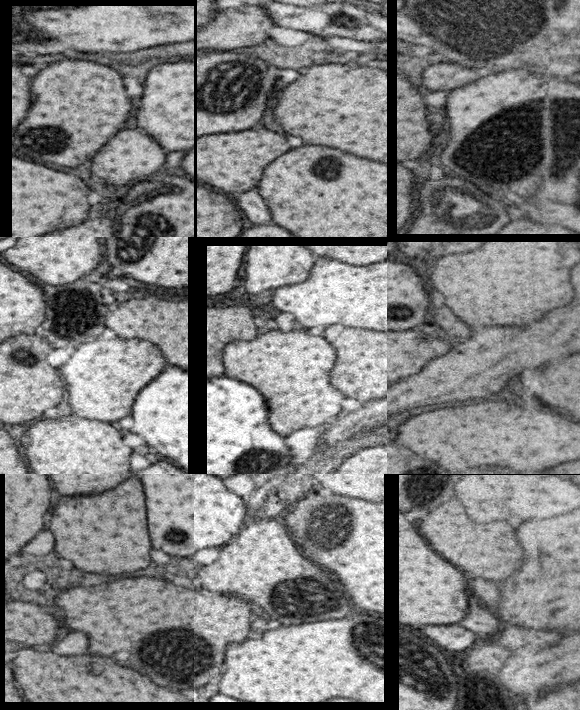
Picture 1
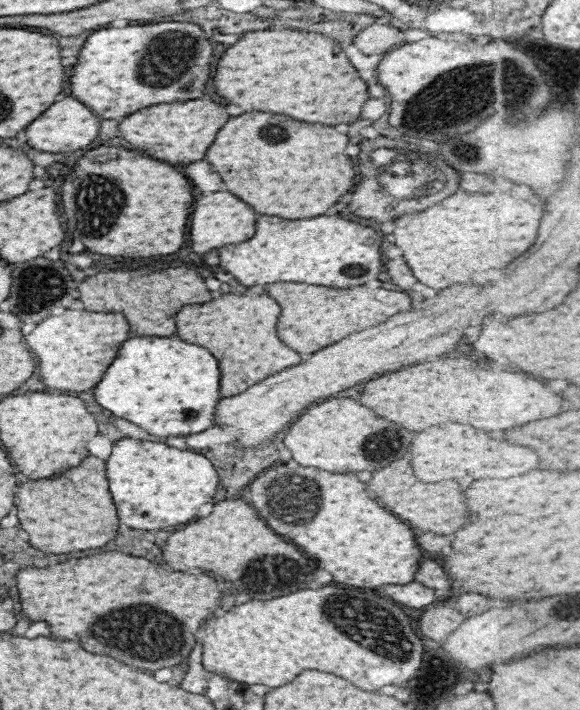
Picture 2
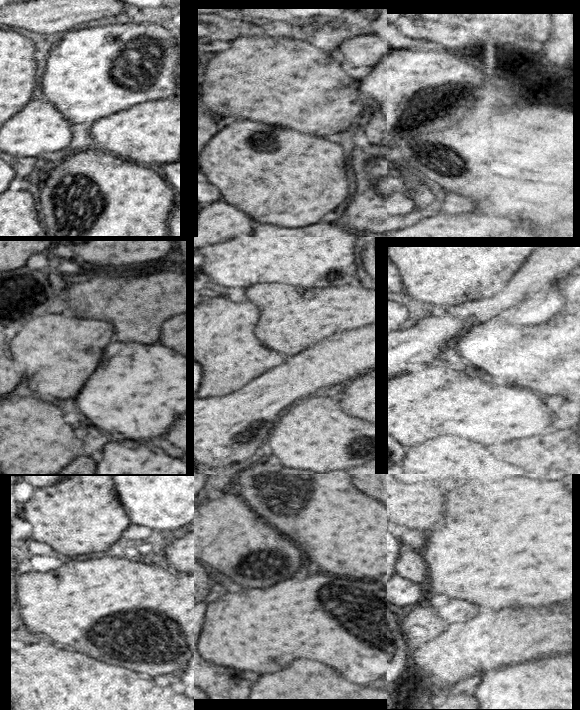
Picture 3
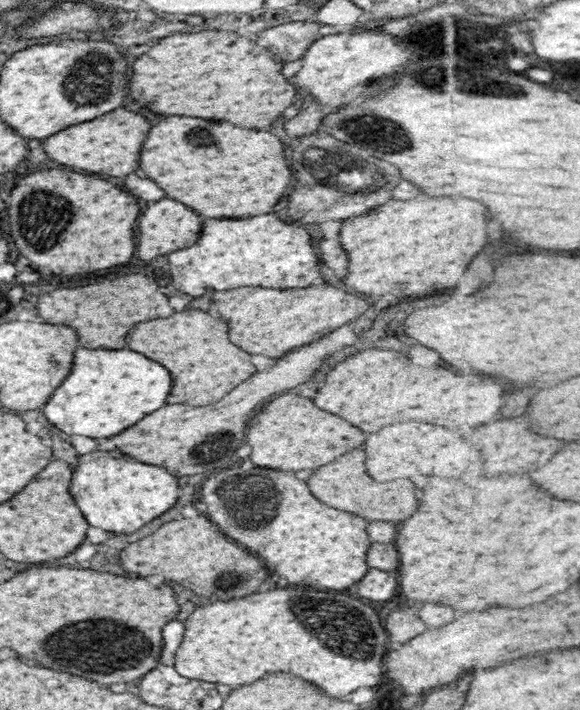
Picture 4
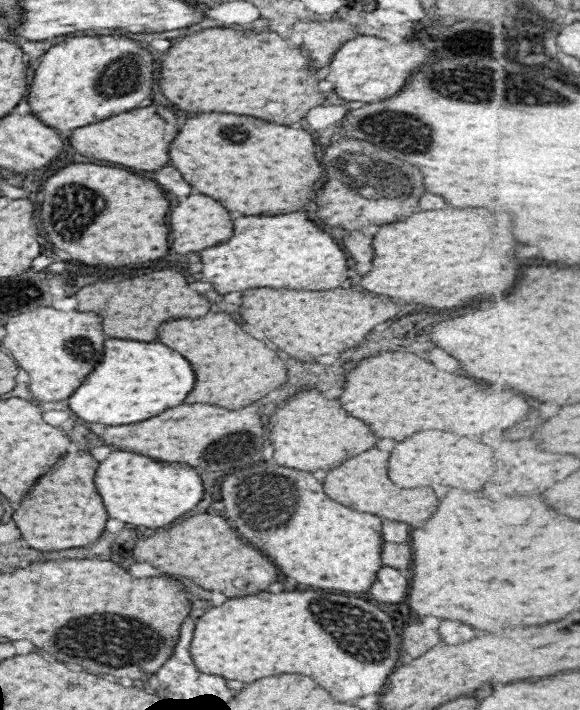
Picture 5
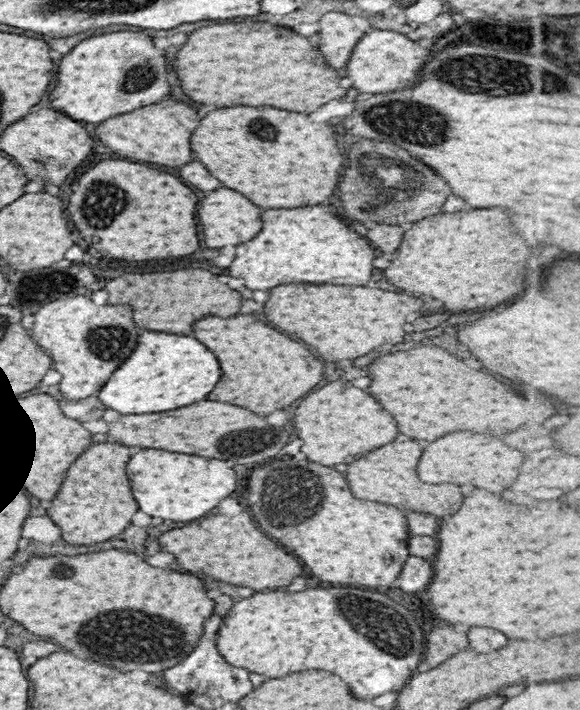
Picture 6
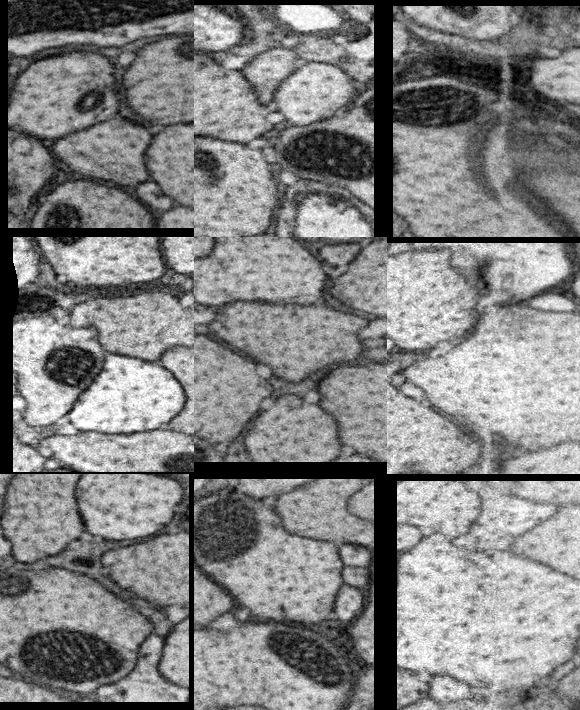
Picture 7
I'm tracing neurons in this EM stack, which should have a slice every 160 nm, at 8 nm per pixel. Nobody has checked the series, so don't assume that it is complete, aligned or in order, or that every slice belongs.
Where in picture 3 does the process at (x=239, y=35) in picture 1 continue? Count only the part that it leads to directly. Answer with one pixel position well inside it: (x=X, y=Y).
(x=51, y=15)

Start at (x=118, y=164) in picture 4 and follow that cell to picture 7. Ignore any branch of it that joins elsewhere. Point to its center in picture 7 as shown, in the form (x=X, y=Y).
(x=113, y=150)

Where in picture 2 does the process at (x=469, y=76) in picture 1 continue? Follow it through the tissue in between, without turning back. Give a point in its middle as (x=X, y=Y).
(x=376, y=39)

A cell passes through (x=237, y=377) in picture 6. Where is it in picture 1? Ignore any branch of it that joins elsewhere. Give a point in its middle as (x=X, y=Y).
(x=291, y=371)

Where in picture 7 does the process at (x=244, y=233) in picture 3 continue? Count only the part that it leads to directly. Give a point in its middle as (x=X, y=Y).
(x=189, y=245)

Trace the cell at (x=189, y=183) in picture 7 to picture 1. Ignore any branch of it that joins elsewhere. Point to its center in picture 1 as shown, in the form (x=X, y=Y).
(x=331, y=201)

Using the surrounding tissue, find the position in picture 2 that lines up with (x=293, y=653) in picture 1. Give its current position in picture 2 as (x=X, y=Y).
(x=273, y=627)

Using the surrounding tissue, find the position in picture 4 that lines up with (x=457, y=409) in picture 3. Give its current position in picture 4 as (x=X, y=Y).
(x=424, y=392)

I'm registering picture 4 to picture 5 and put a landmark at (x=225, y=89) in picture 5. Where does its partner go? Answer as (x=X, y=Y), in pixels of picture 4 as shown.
(x=178, y=94)

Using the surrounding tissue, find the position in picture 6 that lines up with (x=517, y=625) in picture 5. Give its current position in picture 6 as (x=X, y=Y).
(x=549, y=621)

